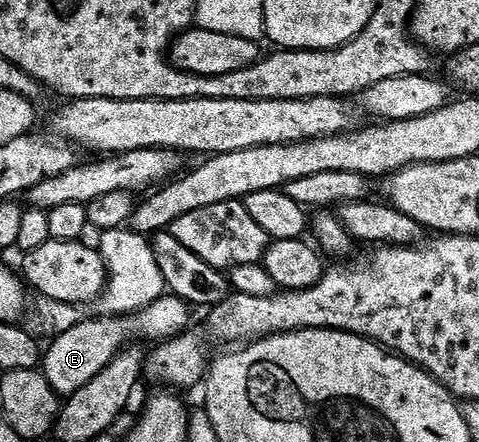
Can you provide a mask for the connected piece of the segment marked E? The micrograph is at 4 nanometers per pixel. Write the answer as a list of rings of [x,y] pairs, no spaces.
[[[164,295],[139,313],[126,313],[124,317],[95,315],[92,321],[80,320],[77,327],[58,334],[48,349],[46,346],[41,357],[41,371],[45,379],[49,379],[49,387],[53,387],[60,398],[72,397],[74,393],[81,391],[81,387],[85,387],[85,383],[89,383],[89,379],[101,375],[101,371],[109,367],[111,360],[132,343],[162,343],[180,336],[190,326],[187,324],[191,321],[191,313],[192,306],[186,301],[174,295]]]

